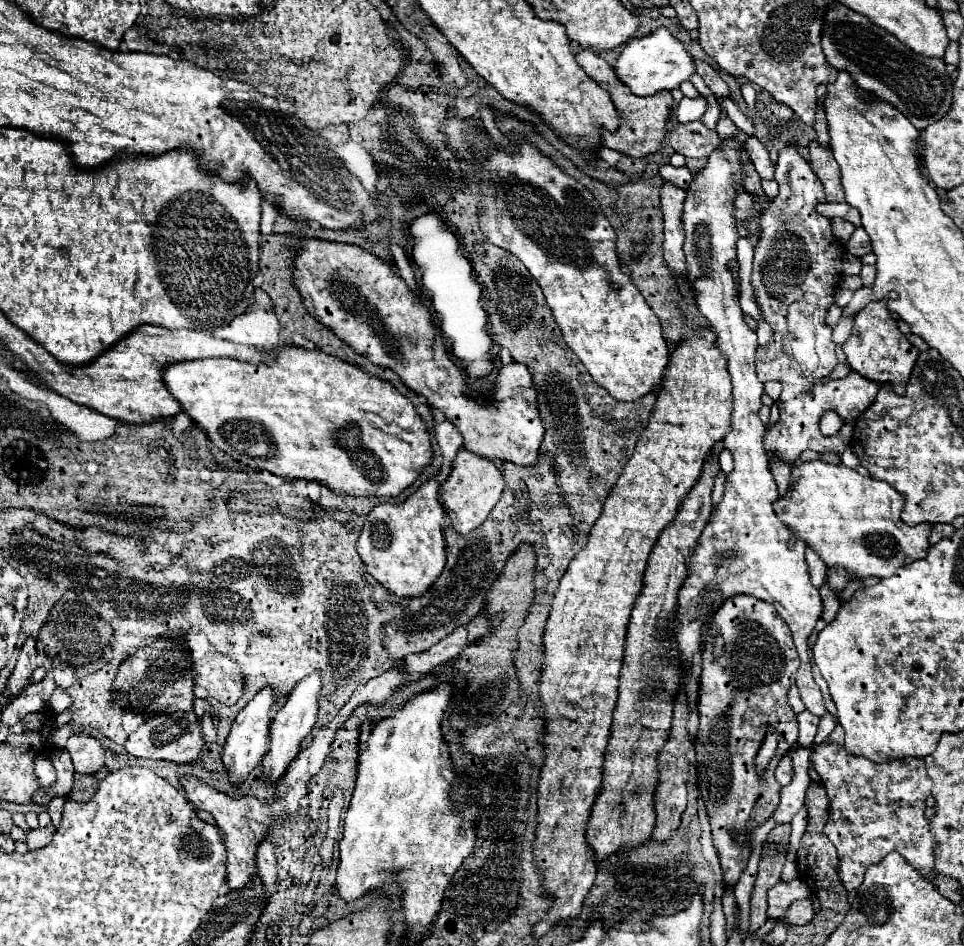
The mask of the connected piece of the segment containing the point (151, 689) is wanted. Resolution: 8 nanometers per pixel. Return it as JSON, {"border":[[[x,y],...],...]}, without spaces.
{"border":[[[181,636],[159,638],[151,644],[137,648],[131,660],[119,666],[115,678],[115,692],[127,694],[133,710],[145,712],[177,712],[177,710],[193,710],[195,702],[195,680],[193,680],[193,660],[191,652]]]}

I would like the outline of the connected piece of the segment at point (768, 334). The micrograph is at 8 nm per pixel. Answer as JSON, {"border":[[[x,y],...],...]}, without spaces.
{"border":[[[759,320],[759,326],[757,326],[755,334],[757,334],[759,346],[767,346],[767,344],[773,340],[773,330],[771,330],[771,326],[769,326],[767,322],[763,322],[763,320]]]}

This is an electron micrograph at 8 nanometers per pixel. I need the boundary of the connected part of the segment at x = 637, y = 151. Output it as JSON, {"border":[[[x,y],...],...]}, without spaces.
{"border":[[[591,48],[587,50],[579,50],[577,52],[577,62],[583,66],[583,70],[595,78],[595,82],[599,82],[611,96],[615,108],[617,108],[617,114],[619,114],[619,128],[609,132],[609,130],[599,130],[601,132],[601,142],[603,146],[607,148],[613,148],[625,156],[635,156],[635,158],[641,158],[641,156],[647,156],[651,152],[657,152],[663,144],[663,138],[667,134],[667,120],[669,120],[669,114],[671,114],[671,108],[673,108],[673,98],[671,98],[671,92],[667,90],[661,90],[659,94],[653,94],[653,96],[635,96],[615,74],[613,66],[607,64],[607,60],[603,60],[599,54],[595,54]]]}

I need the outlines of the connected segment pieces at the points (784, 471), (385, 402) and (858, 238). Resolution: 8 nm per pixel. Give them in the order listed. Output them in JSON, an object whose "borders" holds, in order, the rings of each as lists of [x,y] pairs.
{"borders":[[[[773,462],[771,468],[775,468],[775,470],[771,470],[771,472],[773,472],[773,478],[775,478],[775,482],[777,482],[779,494],[785,496],[787,490],[789,490],[789,482],[791,482],[791,466],[787,466],[787,464],[783,464],[783,462]]],[[[277,346],[277,348],[261,348],[263,352],[269,354],[269,362],[261,364],[251,364],[251,362],[241,362],[237,358],[205,358],[205,360],[185,360],[185,362],[171,362],[163,370],[163,380],[167,390],[175,396],[175,400],[181,404],[181,408],[191,416],[195,426],[199,426],[207,438],[225,454],[229,454],[233,460],[243,462],[255,470],[269,470],[277,476],[287,476],[287,478],[309,478],[309,480],[319,480],[325,482],[333,492],[339,494],[351,494],[351,496],[397,496],[401,490],[413,484],[413,480],[421,474],[421,470],[431,462],[433,450],[429,442],[429,434],[425,428],[425,422],[421,416],[415,412],[415,406],[399,394],[389,382],[377,380],[367,376],[361,368],[337,358],[335,354],[329,354],[321,348],[305,348],[305,346]]],[[[857,228],[847,242],[847,252],[853,256],[859,256],[859,252],[863,252],[863,246],[869,246],[869,242],[865,242],[865,240],[869,240],[867,232],[863,228]]]]}

